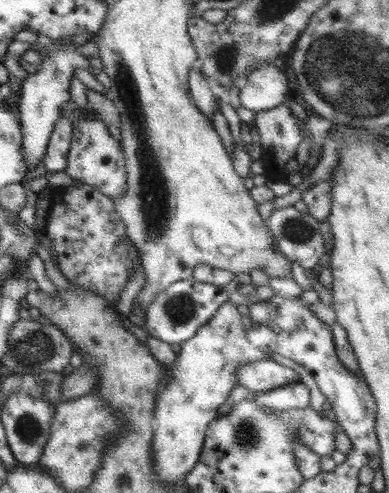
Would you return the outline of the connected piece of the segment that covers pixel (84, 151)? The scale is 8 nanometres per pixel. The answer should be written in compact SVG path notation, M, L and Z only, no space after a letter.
M100 119L79 121L73 127L67 165L63 171L72 179L92 186L110 199L122 197L126 193L126 159L121 144L110 135L107 125Z

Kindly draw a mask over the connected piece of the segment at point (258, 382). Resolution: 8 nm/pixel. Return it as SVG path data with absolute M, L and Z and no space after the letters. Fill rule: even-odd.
M265 356L238 367L235 375L237 384L248 388L250 395L255 392L268 392L300 379L292 368Z

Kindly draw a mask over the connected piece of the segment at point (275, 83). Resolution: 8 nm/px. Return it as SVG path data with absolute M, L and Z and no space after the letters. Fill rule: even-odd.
M278 63L258 67L247 75L247 82L240 89L240 102L244 108L249 108L257 113L268 112L270 108L286 102L284 98L288 94L288 82L284 69L278 69Z

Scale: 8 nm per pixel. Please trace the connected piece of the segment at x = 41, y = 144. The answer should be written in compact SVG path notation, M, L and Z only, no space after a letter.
M59 38L54 40L57 44L56 50L46 50L47 56L42 57L38 64L36 73L28 74L26 79L18 82L17 92L20 96L18 102L22 128L21 150L22 156L30 172L36 171L38 164L42 164L41 159L45 158L48 141L54 130L56 121L61 117L61 106L70 101L70 80L74 77L76 68L85 68L90 73L93 70L89 60L84 58L78 51L77 45L71 44L70 47L59 46L68 42L70 38Z

